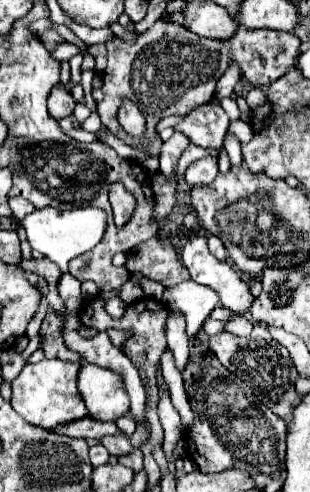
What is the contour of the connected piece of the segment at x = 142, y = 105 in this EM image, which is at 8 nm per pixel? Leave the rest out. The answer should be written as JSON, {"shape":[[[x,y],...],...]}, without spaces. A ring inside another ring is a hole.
{"shape":[[[155,22],[147,32],[137,34],[133,44],[113,38],[107,42],[107,68],[103,72],[103,102],[97,104],[97,114],[105,128],[109,128],[117,138],[131,146],[139,146],[137,138],[127,136],[117,120],[119,106],[129,98],[147,120],[145,140],[149,144],[151,156],[159,154],[161,140],[157,140],[155,124],[165,116],[185,116],[195,106],[207,104],[215,98],[215,84],[227,70],[229,60],[235,56],[235,44],[231,40],[211,40],[179,28],[171,22]]]}

